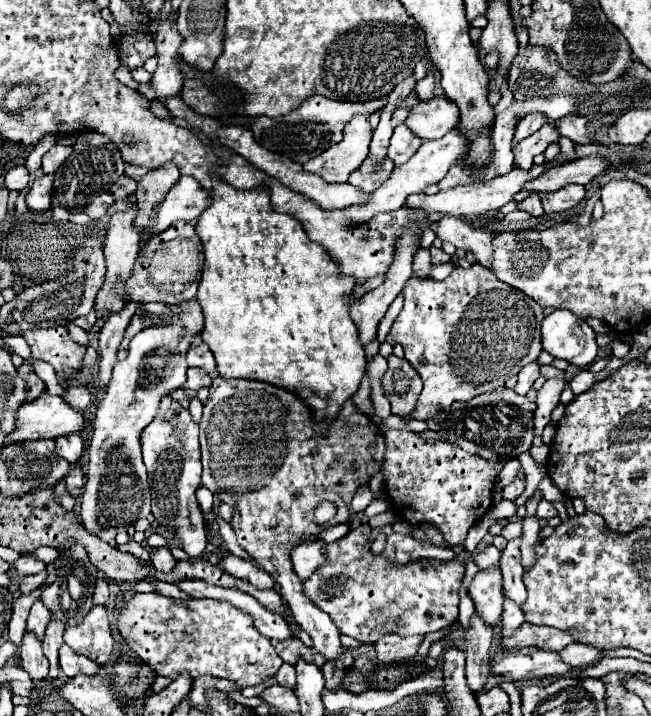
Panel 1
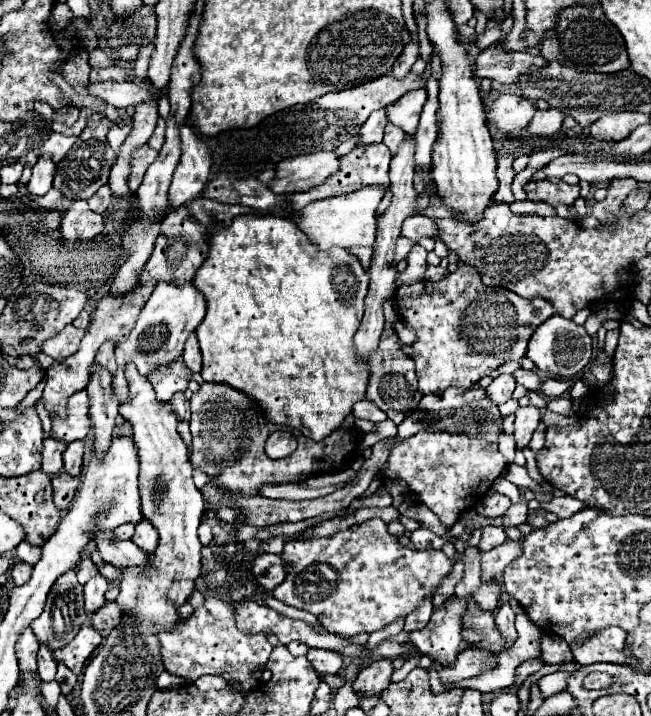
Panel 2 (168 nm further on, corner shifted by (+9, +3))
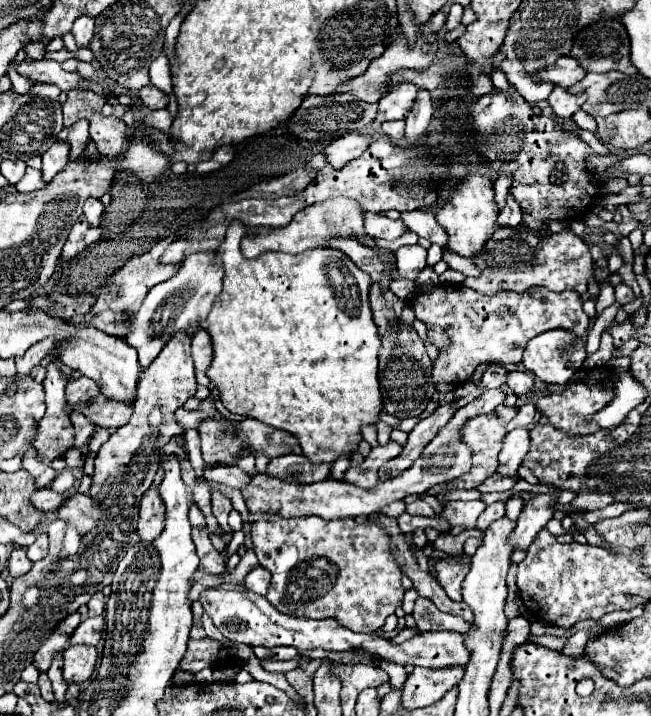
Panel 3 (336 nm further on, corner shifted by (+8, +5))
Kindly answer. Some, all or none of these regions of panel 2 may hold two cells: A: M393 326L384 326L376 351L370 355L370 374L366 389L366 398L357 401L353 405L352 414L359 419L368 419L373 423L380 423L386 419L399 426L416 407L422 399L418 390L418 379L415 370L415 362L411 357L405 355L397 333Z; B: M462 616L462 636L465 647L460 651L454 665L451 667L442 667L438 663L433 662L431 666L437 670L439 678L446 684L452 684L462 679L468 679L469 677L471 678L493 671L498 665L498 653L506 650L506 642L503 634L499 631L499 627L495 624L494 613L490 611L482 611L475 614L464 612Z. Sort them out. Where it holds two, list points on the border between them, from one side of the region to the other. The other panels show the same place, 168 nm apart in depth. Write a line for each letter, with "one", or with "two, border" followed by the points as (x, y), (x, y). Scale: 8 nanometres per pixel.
A: two, border (366, 398), (368, 397), (388, 417)
B: two, border (465, 645), (477, 645), (496, 655)

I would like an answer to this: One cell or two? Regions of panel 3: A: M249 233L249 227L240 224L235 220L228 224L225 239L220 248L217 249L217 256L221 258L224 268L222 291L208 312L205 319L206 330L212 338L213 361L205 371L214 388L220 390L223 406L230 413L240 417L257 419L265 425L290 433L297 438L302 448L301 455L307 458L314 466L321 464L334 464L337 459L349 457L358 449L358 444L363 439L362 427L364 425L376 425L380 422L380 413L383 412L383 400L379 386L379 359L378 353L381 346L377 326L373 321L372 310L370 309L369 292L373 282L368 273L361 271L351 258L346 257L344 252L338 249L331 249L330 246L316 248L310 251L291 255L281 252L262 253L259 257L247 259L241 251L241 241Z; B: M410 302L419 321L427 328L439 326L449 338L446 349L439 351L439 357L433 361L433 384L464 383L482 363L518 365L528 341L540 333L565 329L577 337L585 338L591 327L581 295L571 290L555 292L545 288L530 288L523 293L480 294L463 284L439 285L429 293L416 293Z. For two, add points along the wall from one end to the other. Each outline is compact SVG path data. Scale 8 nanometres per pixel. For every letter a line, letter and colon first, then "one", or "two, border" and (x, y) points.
A: one
B: one

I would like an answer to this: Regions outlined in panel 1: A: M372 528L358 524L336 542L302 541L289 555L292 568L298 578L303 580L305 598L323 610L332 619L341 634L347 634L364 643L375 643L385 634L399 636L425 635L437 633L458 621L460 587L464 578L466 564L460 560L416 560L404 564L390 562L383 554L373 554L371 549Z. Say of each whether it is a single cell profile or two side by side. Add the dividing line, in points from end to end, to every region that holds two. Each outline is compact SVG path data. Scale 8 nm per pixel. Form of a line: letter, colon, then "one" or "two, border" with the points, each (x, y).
A: two, border (325, 543), (322, 546), (324, 563), (304, 581)

